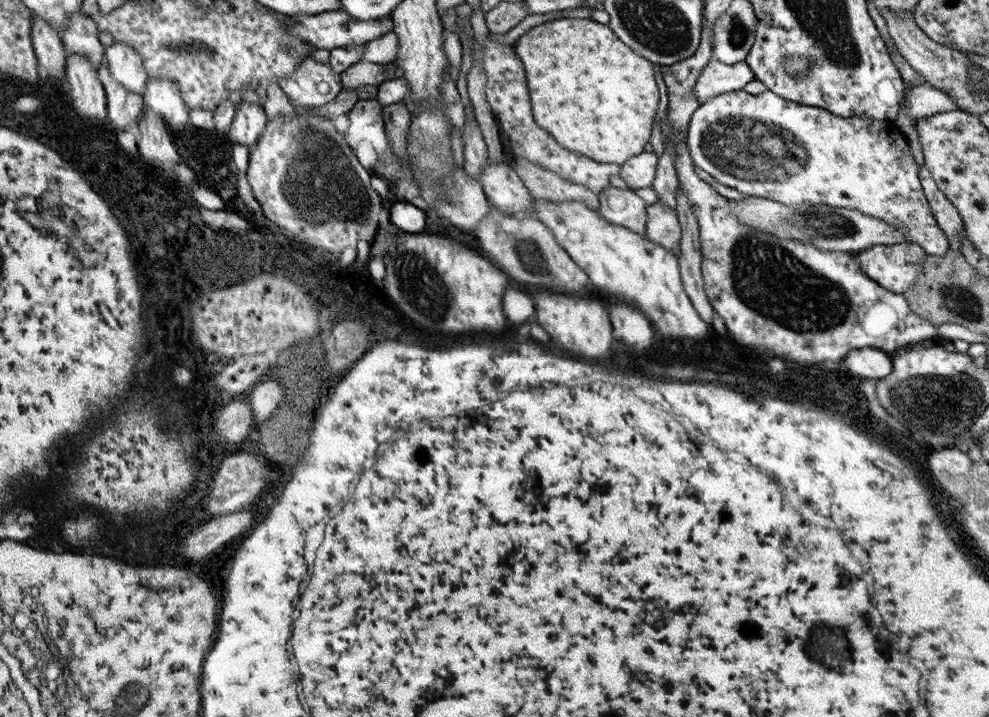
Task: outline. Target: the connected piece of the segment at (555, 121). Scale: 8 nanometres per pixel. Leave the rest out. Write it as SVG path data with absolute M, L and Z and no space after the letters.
M560 18L547 21L538 26L529 29L526 34L522 35L513 44L517 57L520 58L521 64L525 66L525 79L529 92L529 102L531 102L532 116L534 122L546 132L549 132L556 142L572 152L579 152L596 162L602 164L622 164L631 156L636 156L645 152L644 146L648 144L653 128L656 128L655 115L658 112L658 101L660 92L656 85L656 74L654 74L654 64L646 60L643 56L636 54L632 48L626 46L617 36L608 24L597 23L592 18Z

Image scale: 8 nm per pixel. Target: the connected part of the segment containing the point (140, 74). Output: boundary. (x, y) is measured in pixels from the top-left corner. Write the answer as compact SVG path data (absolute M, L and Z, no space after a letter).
M115 42L105 50L105 60L110 74L122 84L127 91L142 95L149 77L143 60L132 45Z

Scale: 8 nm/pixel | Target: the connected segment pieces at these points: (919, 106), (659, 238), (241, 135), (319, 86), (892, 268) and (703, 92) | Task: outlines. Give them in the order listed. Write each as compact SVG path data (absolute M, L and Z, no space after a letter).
M916 85L908 91L906 108L912 118L922 119L944 112L959 110L950 92L932 85Z
M657 201L647 206L645 234L648 240L672 251L681 241L681 224L677 212Z
M243 100L240 104L235 104L235 108L228 138L233 143L244 144L249 148L255 146L268 120L263 105Z
M306 57L287 77L279 80L280 88L295 105L308 110L332 102L341 91L341 75L326 63Z
M902 241L891 245L878 244L859 251L857 261L868 278L892 292L903 294L914 286L918 264L926 255L919 244Z
M713 58L703 68L702 74L698 77L694 85L694 94L700 104L710 100L713 96L723 95L725 92L743 89L748 81L754 80L755 74L752 69L744 62L727 65Z

